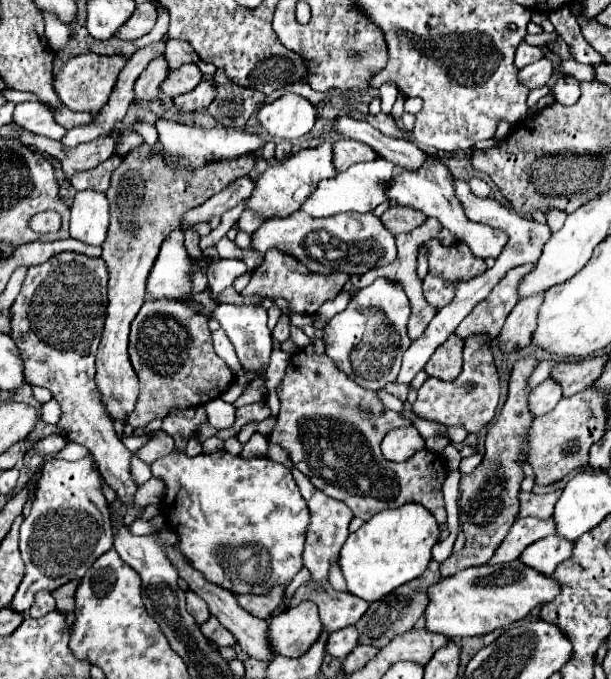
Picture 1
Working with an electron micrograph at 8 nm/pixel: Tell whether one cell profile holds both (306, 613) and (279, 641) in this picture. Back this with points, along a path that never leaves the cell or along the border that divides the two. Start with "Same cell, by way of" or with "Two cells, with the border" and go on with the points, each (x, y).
Same cell, by way of (288, 639)

